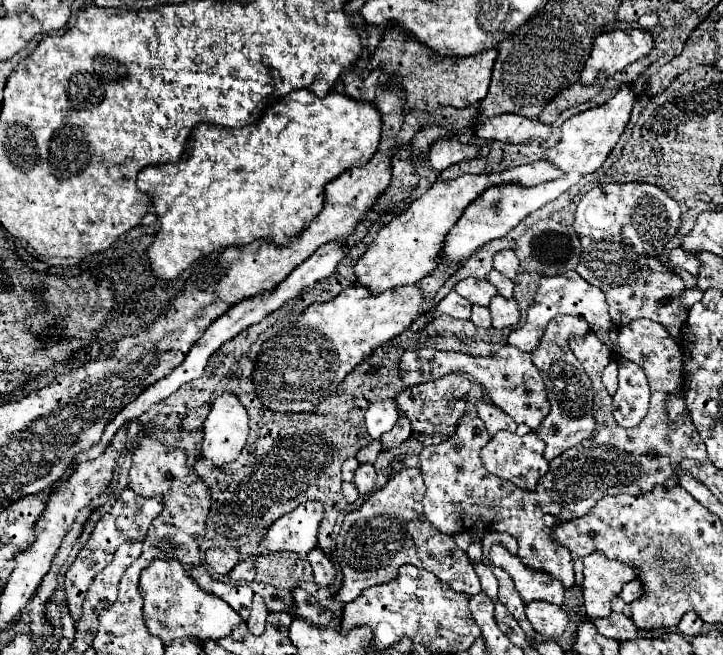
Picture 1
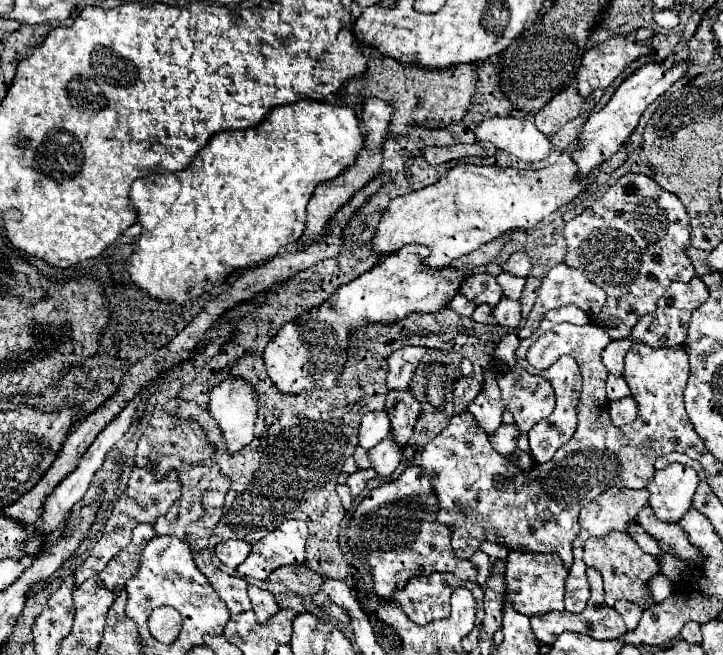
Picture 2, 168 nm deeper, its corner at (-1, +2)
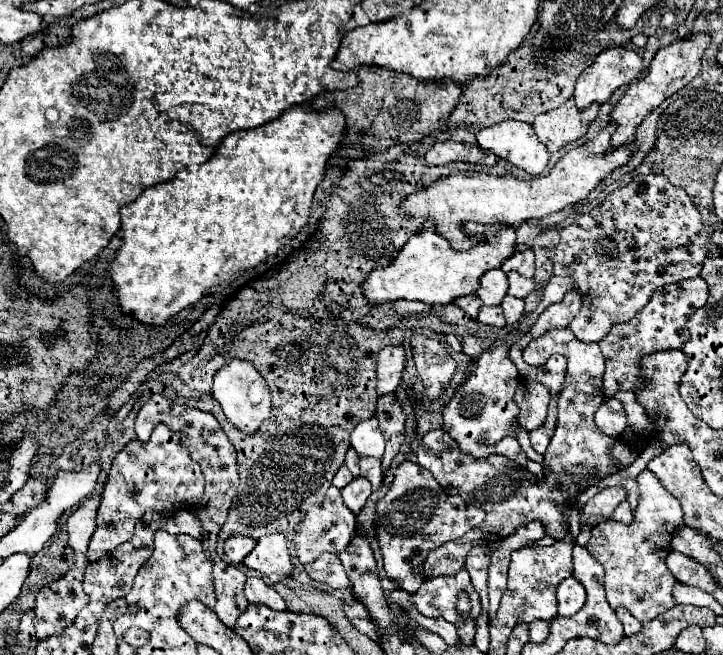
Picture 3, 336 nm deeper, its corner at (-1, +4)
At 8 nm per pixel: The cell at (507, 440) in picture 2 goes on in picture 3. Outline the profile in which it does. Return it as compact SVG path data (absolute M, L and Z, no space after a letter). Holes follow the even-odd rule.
M504 437L504 441L500 441L500 443L496 445L496 453L498 453L498 455L504 455L504 457L508 457L508 459L512 459L512 461L516 461L516 463L522 465L522 467L526 467L526 463L528 463L528 457L526 457L526 453L522 451L520 443L518 443L516 439L512 439L512 437Z

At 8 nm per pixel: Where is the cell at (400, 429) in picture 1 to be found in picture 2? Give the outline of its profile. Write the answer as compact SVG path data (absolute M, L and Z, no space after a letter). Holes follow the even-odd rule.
M390 433L382 443L378 443L376 447L372 447L368 451L368 457L372 461L372 467L376 469L378 475L392 475L394 469L398 467L400 463L400 457L402 457L402 447L396 443L394 435Z

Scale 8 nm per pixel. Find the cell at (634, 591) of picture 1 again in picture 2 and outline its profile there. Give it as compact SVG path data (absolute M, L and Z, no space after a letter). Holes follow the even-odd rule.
M658 573L658 575L654 575L654 577L646 583L646 589L648 589L650 599L652 599L654 603L660 603L660 601L664 601L664 599L670 595L672 585L674 585L674 583L670 583L668 577L664 577L662 573Z

